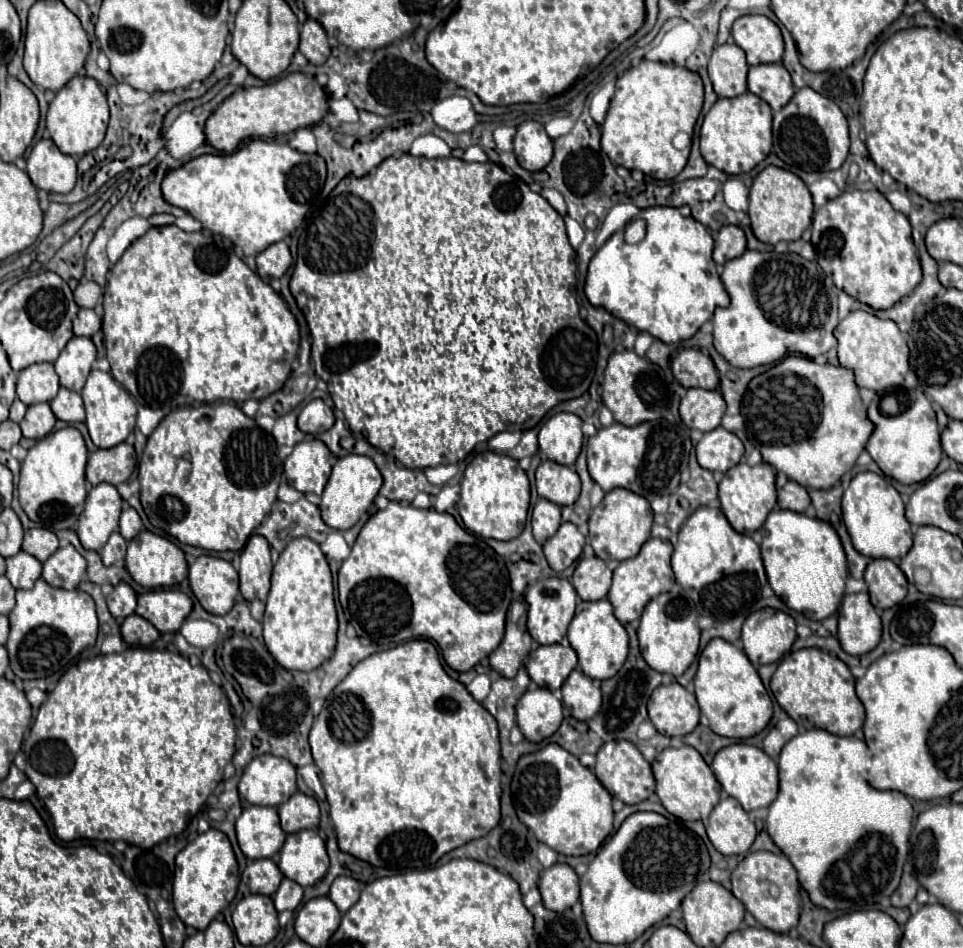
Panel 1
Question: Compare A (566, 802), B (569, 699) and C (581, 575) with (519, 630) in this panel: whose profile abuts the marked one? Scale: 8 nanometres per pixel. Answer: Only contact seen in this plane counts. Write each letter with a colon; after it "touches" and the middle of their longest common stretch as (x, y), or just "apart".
A: apart
B: apart
C: apart

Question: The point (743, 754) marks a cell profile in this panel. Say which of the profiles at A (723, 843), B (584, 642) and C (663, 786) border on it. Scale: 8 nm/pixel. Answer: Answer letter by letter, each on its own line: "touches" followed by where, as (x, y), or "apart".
A: touches (739, 803)
B: apart
C: touches (716, 779)

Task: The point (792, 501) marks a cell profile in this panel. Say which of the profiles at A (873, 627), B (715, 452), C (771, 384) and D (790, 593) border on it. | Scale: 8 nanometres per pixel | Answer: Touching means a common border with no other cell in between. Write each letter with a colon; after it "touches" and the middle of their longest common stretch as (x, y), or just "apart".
A: apart
B: apart
C: touches (799, 483)
D: touches (791, 510)

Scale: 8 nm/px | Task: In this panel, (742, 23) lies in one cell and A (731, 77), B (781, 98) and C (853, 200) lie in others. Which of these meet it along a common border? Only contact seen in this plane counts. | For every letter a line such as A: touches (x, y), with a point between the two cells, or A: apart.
A: touches (743, 51)
B: touches (765, 63)
C: apart

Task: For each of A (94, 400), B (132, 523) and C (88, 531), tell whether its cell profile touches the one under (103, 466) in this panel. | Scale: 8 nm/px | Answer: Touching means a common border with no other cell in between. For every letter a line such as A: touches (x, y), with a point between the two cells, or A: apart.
A: touches (114, 445)
B: apart
C: touches (103, 482)

